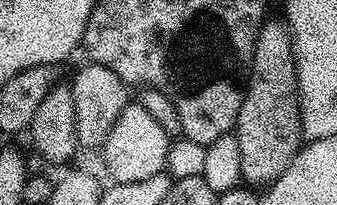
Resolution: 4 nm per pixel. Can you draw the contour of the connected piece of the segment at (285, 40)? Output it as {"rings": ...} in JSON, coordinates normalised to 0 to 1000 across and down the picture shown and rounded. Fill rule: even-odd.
{"rings":[[[789,102],[766,146],[712,551],[688,649],[712,707],[718,893],[754,922],[819,888],[899,712],[872,220],[846,107]]]}

